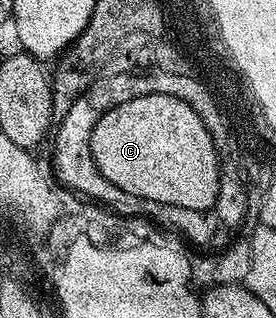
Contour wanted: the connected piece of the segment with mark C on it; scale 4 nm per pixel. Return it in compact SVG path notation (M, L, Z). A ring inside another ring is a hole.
M147 90L141 98L133 98L119 106L113 106L100 118L93 130L91 153L93 154L93 162L97 162L97 170L101 170L101 174L105 174L105 178L109 182L113 182L115 189L122 193L124 197L129 194L137 194L137 198L145 198L149 202L165 202L169 206L185 206L185 210L197 210L198 212L205 212L215 207L221 175L220 156L205 122L199 116L198 107L190 99L181 96L170 96L169 94L155 94Z

